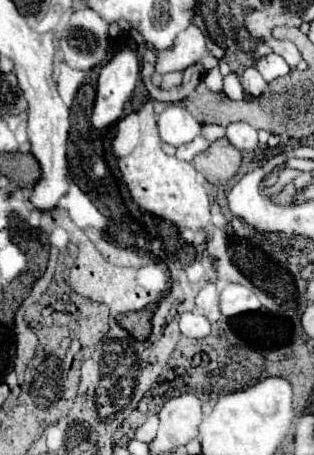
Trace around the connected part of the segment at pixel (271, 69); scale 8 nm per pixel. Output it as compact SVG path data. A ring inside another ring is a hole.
M269 53L269 55L261 57L259 61L255 61L255 69L263 75L265 81L273 81L273 79L283 77L283 75L287 75L291 71L289 65L285 63L285 59L275 55L275 53Z

